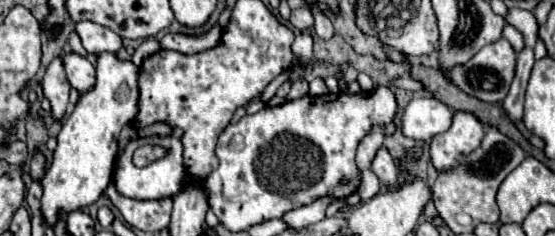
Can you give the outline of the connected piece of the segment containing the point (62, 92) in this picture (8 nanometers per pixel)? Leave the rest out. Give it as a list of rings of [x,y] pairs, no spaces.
[[[59,55],[51,61],[41,85],[43,85],[45,97],[51,101],[53,117],[55,119],[63,117],[67,111],[67,105],[69,105],[69,91],[71,91],[71,85],[65,75],[65,67],[63,67],[63,55]]]

